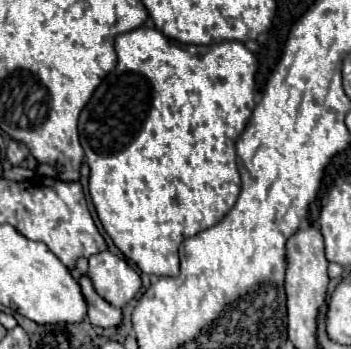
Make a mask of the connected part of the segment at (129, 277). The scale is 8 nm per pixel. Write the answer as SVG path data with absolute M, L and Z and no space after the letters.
M108 250L90 258L88 278L92 280L96 292L118 308L128 304L142 284L140 274L124 258L118 258Z

